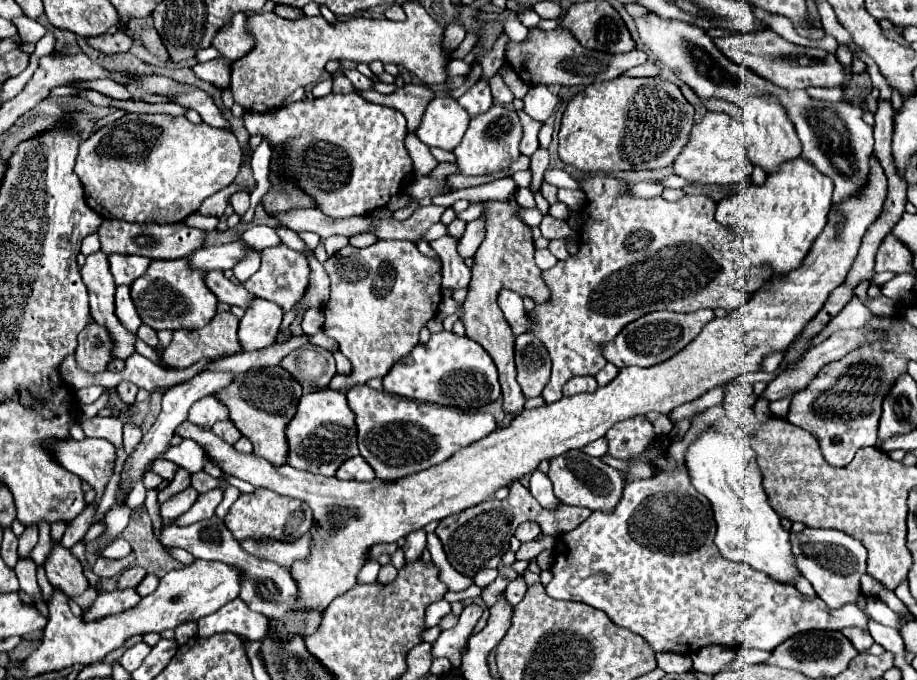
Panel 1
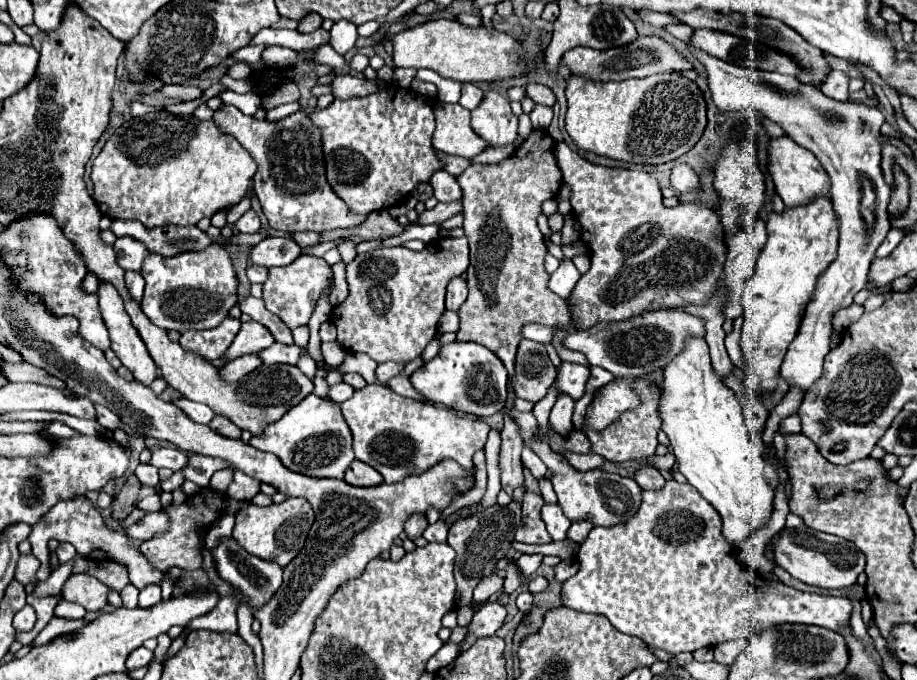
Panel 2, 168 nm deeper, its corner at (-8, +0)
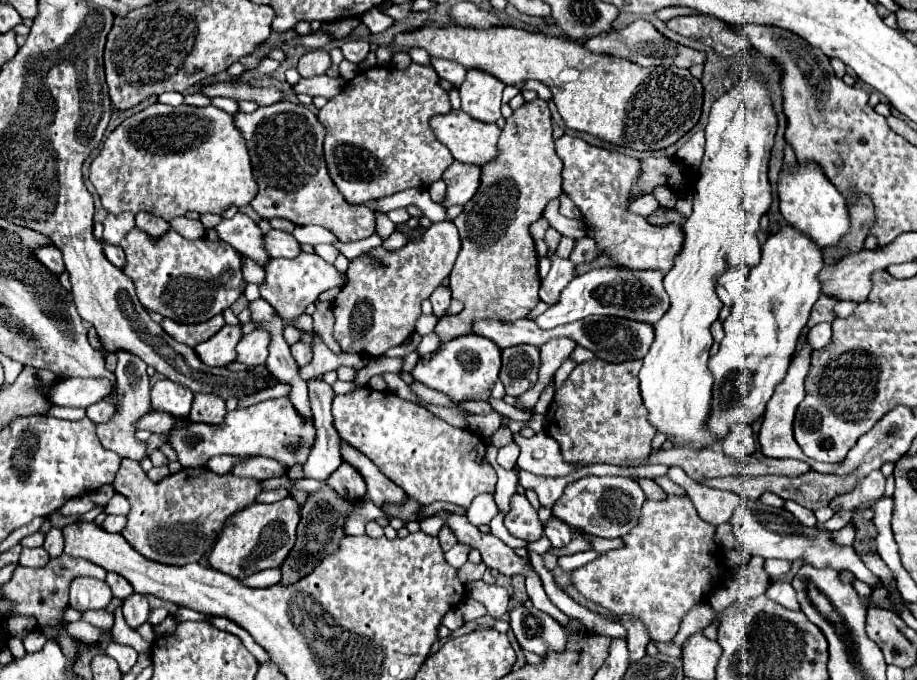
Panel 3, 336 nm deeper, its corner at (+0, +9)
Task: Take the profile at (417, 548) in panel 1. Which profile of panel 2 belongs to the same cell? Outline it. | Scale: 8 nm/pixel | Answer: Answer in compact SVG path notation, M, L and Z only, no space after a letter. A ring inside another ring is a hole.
M420 515L416 517L416 519L408 519L408 525L406 525L406 537L408 539L418 539L418 537L422 537L422 533L424 533L424 529L428 527L428 521L426 519L420 519Z

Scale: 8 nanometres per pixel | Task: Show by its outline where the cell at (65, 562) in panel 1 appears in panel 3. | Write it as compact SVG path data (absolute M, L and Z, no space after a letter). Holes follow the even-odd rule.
M76 578L70 584L70 606L78 612L102 610L110 604L112 598L112 590L104 580Z

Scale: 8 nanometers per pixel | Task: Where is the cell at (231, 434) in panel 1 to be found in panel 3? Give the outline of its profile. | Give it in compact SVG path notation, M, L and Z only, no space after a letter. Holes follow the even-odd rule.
M194 394L192 410L188 418L192 422L204 422L204 424L216 424L222 422L226 414L226 402L224 398L216 394Z

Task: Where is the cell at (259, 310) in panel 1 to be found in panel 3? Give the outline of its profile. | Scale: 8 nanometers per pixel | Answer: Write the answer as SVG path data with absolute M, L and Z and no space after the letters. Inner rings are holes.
M226 324L218 334L194 346L194 352L206 366L224 368L236 360L236 344L240 342L240 338L242 338L240 326Z

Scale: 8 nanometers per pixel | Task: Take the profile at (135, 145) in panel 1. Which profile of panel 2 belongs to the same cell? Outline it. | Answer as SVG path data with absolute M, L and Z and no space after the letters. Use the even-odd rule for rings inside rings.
M168 111L146 113L122 123L104 143L92 163L94 201L110 219L136 219L146 227L156 225L196 225L202 217L236 205L248 191L256 163L250 153L232 137L222 133L214 121L200 121L194 115L172 115Z

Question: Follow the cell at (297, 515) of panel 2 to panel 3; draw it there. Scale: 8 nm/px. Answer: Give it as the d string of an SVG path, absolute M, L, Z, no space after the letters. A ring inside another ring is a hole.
M284 498L274 504L252 504L236 514L236 518L228 520L228 526L224 526L208 556L208 564L238 580L266 568L280 568L296 542L298 520L298 506L292 502L292 498Z

